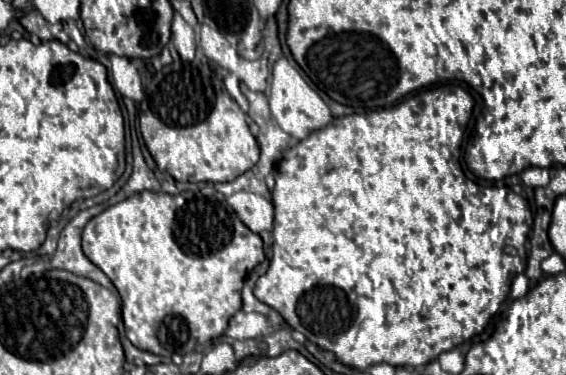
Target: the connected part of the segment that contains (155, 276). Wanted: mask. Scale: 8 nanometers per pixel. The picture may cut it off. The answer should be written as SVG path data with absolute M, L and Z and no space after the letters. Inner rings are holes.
M153 191L135 193L93 217L83 229L83 253L117 287L129 341L137 349L151 351L161 357L171 357L173 353L187 355L197 343L207 343L221 337L229 325L229 319L241 309L241 287L245 275L265 259L261 237L247 229L225 201L199 195L197 205L177 205L175 195ZM141 321L147 321L147 333L143 333ZM143 339L145 343L155 343L157 347L141 347Z

